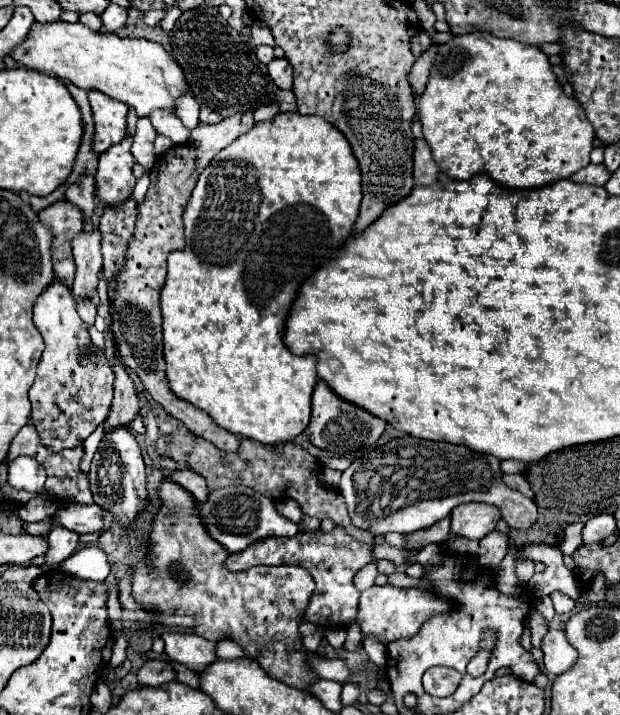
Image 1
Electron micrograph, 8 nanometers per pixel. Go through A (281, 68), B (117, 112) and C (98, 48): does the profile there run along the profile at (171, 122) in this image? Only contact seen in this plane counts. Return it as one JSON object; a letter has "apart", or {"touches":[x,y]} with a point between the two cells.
{"A":"apart","B":"apart","C":{"touches":[161,109]}}

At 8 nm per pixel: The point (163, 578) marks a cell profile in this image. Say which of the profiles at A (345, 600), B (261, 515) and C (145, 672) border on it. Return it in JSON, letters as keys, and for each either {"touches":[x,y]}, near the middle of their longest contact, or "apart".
{"A":{"touches":[278,564]},"B":{"touches":[208,533]},"C":"apart"}

